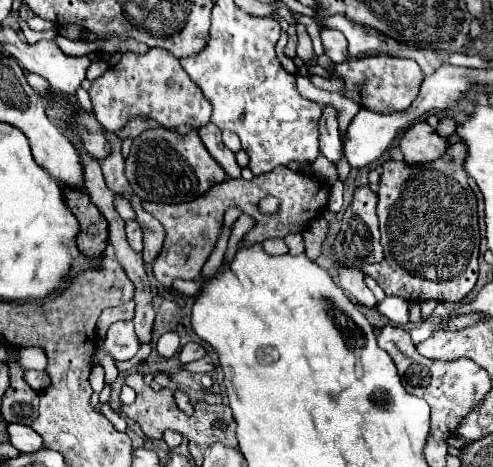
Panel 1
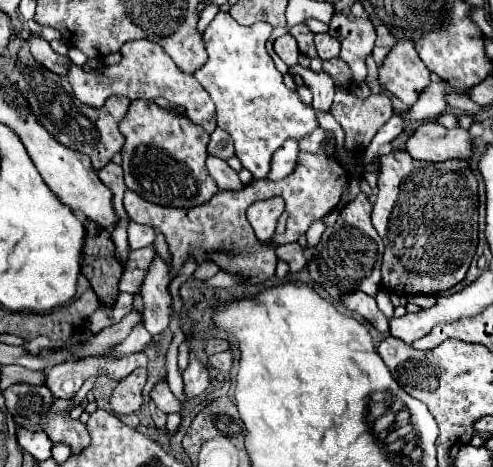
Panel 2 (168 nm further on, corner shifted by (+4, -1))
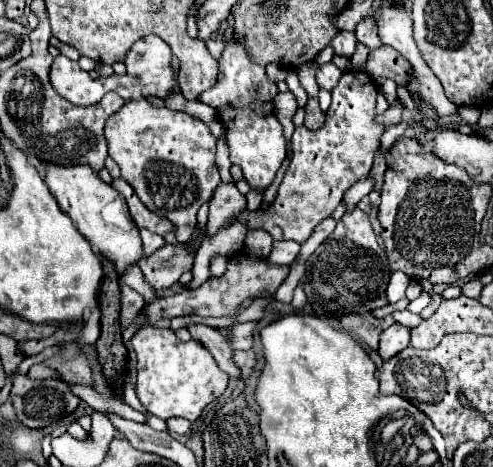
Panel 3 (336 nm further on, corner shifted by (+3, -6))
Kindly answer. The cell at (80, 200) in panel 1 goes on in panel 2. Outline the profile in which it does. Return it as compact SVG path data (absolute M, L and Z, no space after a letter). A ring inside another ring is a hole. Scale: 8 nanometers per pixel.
M93 222L87 226L83 260L83 276L89 280L101 306L113 306L115 298L119 296L117 284L123 274L123 266L115 256L111 234Z

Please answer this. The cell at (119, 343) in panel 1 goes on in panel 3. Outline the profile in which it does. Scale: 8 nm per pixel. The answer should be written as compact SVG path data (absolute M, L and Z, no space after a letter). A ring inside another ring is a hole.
M146 325L132 337L132 347L138 359L138 399L152 415L158 415L160 419L184 417L188 421L196 421L202 409L220 397L228 387L228 375L220 371L208 349L196 341L178 341L172 329Z

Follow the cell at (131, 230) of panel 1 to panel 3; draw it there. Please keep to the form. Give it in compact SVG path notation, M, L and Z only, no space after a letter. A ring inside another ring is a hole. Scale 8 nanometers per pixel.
M140 229L140 237L142 237L142 245L144 245L144 255L152 255L156 249L160 249L164 245L164 239L148 229Z

